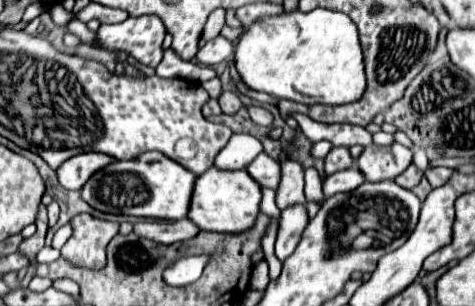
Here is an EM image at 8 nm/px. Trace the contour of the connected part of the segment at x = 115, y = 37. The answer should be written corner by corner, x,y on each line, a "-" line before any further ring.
137,16
121,24
101,24
93,44
113,54
125,52
137,62
157,68
163,58
163,38
165,26
157,16

